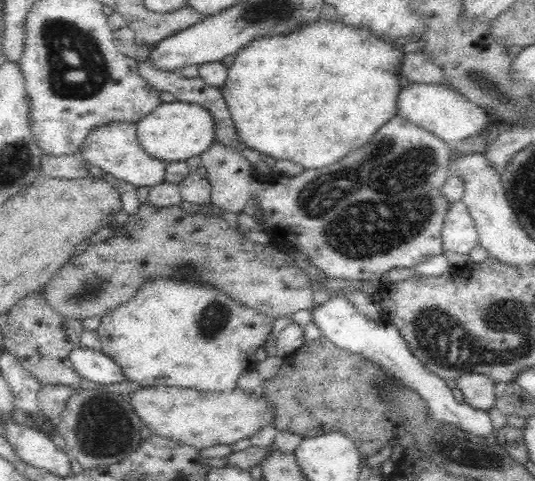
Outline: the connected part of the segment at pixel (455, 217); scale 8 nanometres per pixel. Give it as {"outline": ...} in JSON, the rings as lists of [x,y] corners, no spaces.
{"outline":[[[462,200],[450,206],[443,222],[442,252],[451,251],[467,254],[472,248],[479,245],[479,237],[475,223],[464,207]]]}

